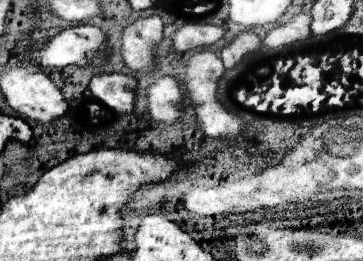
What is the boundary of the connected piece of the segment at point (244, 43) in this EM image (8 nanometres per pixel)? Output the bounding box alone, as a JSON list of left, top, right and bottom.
[221,31,261,69]

